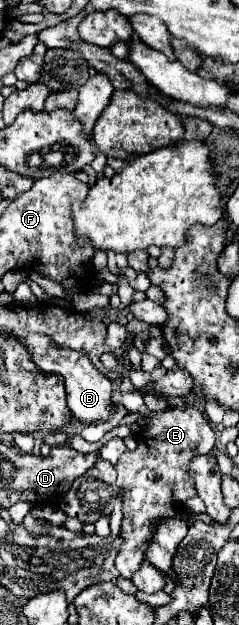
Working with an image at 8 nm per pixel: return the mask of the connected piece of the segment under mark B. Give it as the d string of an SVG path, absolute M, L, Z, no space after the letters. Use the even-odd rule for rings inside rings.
M27 334L25 338L19 338L19 342L31 352L31 360L37 368L43 372L59 372L65 378L65 392L67 392L67 406L73 412L77 420L83 420L87 424L97 420L107 420L113 406L111 406L111 380L101 374L89 360L85 352L59 348L49 336L43 334Z

